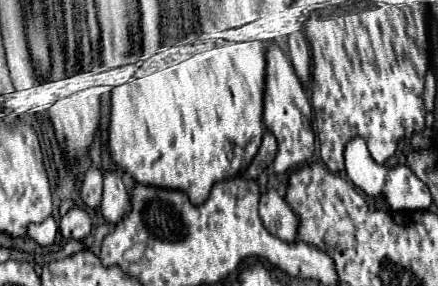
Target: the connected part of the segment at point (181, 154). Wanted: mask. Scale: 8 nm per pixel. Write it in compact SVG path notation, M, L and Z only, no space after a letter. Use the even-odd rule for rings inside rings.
M261 41L225 43L197 53L177 65L113 87L109 123L109 151L113 163L121 171L129 173L137 183L183 189L195 205L201 205L215 181L237 177L257 154L265 131L265 69L265 45Z

